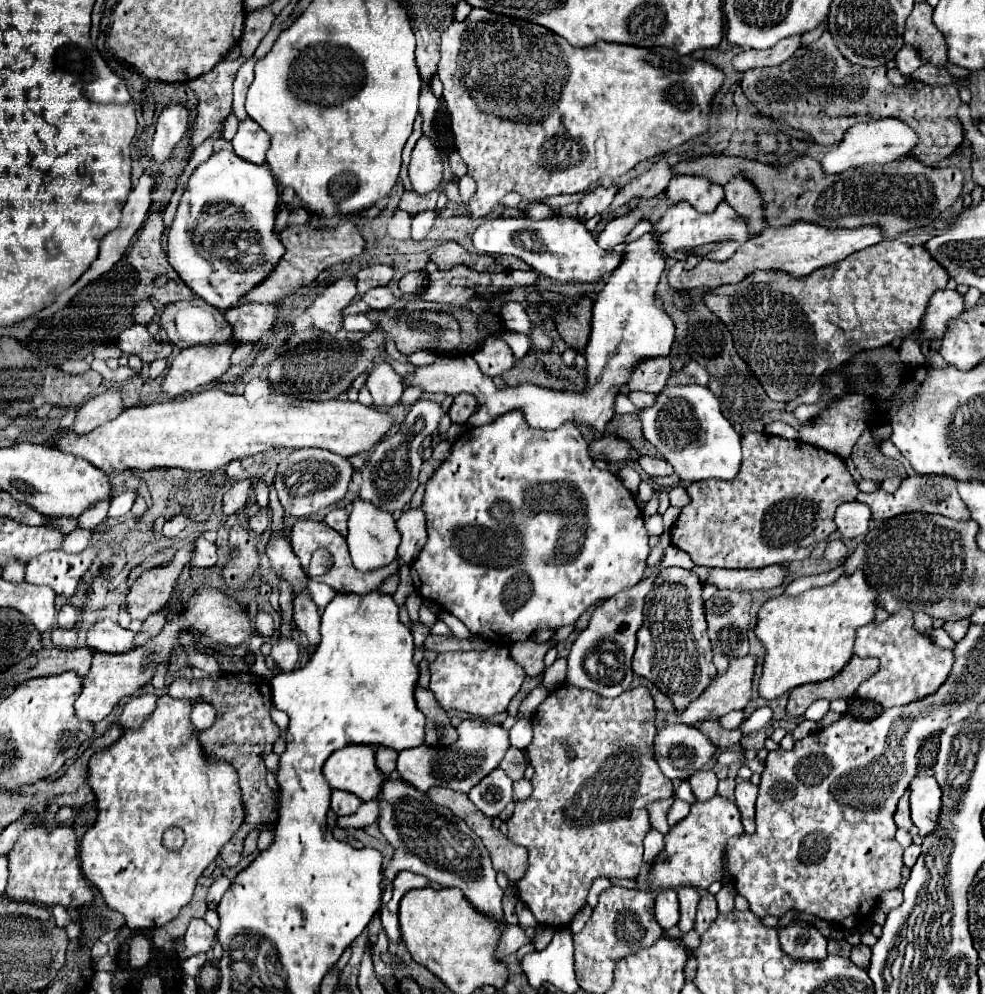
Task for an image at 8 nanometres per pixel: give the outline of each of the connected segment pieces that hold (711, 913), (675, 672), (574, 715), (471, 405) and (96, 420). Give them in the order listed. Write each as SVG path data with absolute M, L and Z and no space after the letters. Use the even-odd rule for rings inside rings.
M703 895L699 907L697 907L697 919L695 919L695 931L705 933L707 927L715 921L717 915L717 901L713 895Z
M681 567L663 569L655 587L645 597L645 621L637 633L633 671L649 679L661 693L665 693L677 711L683 711L687 703L697 699L697 695L705 691L717 675L711 641L707 637L701 591L703 583L693 571Z
M563 683L559 689L551 691L543 703L537 707L533 719L533 741L525 747L525 753L527 753L527 759L529 763L533 765L535 773L533 773L533 795L527 799L527 801L519 801L515 803L515 811L511 815L511 819L507 821L507 837L515 843L515 845L523 845L527 851L529 851L529 869L527 869L527 875L519 881L517 885L517 891L519 891L519 897L521 901L531 909L531 913L535 915L535 919L543 925L549 925L549 927L555 927L555 929L563 929L567 927L573 917L577 915L577 911L581 911L587 903L587 893L589 893L589 887L591 883L597 879L597 877L623 877L623 879L635 879L639 875L639 869L641 869L641 863L643 863L643 839L645 835L651 831L651 823L649 823L649 813L647 813L647 805L657 801L657 799L669 799L673 797L673 785L671 785L671 779L667 779L661 771L659 771L659 765L657 761L653 759L653 755L649 753L647 745L643 739L653 739L655 737L655 707L653 707L653 697L649 693L647 687L635 687L635 689L627 689L623 691L619 697L615 699L607 699L607 697L601 697L597 695L595 691L583 691L575 685L569 685L569 683ZM567 749L575 751L575 759L569 759L567 757Z
M461 393L453 399L453 405L449 409L449 417L453 423L465 423L477 409L477 401L469 393Z
M109 389L105 393L91 397L83 407L77 409L77 417L69 427L69 431L77 435L85 435L97 429L99 425L115 419L121 411L123 411L123 403L119 389Z

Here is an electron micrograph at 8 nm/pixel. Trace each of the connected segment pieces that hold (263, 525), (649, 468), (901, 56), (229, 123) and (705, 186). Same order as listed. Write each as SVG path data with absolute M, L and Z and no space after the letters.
M259 511L255 517L249 519L249 529L255 531L255 533L263 533L267 529L267 523L269 523L267 511Z
M641 455L637 461L639 461L641 469L645 471L645 475L649 475L649 477L665 477L665 475L671 475L673 473L671 463L667 463L663 457Z
M905 45L905 47L897 53L895 61L897 61L897 69L899 69L905 77L911 77L911 73L923 65L921 53L919 53L915 47L909 47L909 45Z
M232 110L231 113L229 114L229 117L227 117L224 123L224 129L222 135L226 140L228 141L232 140L238 129L238 124L239 124L238 119L235 117L235 114Z
M677 175L665 189L665 197L673 203L687 201L699 213L711 213L725 199L723 187L711 183L709 179L695 175Z

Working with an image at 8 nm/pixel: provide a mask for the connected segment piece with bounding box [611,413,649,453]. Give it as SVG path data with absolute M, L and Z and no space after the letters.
M615 415L613 421L611 421L611 429L613 433L617 433L619 437L627 439L635 451L643 453L649 449L647 441L643 439L643 433L641 433L641 423L639 423L639 415Z

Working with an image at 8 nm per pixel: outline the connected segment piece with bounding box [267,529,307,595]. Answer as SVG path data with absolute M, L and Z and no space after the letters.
M287 529L281 531L281 533L275 533L269 539L267 555L271 559L271 565L273 565L275 573L283 575L291 583L295 595L307 593L307 587L305 587L307 577L305 577L305 571L299 565L297 555L291 551L291 545L289 545L289 539L287 539Z

